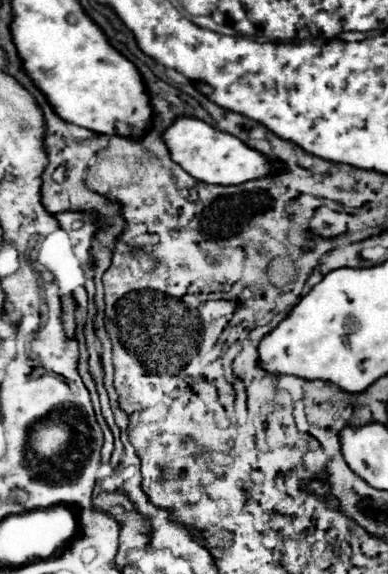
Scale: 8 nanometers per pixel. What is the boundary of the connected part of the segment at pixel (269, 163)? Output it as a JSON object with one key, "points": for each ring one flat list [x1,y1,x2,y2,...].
{"points":[[177,118,173,126,165,132,165,144,171,152,171,158,191,176,205,184,221,184,221,186,237,186,249,180,275,176,285,172,285,164,281,160,269,160,259,150,247,146,243,140,213,128,211,124,197,118]]}

